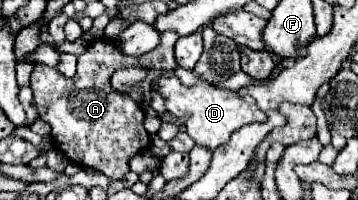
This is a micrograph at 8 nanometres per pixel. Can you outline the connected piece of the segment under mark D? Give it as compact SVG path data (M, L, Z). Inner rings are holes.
M176 76L160 78L156 82L160 88L160 94L166 100L166 110L170 110L176 118L186 118L186 122L184 122L186 132L194 140L196 146L204 146L208 150L214 150L216 146L228 142L230 134L240 130L242 126L266 120L266 114L260 108L256 108L254 104L246 104L234 92L224 90L224 88L216 88L208 82L196 84L192 88L180 84L180 80Z

